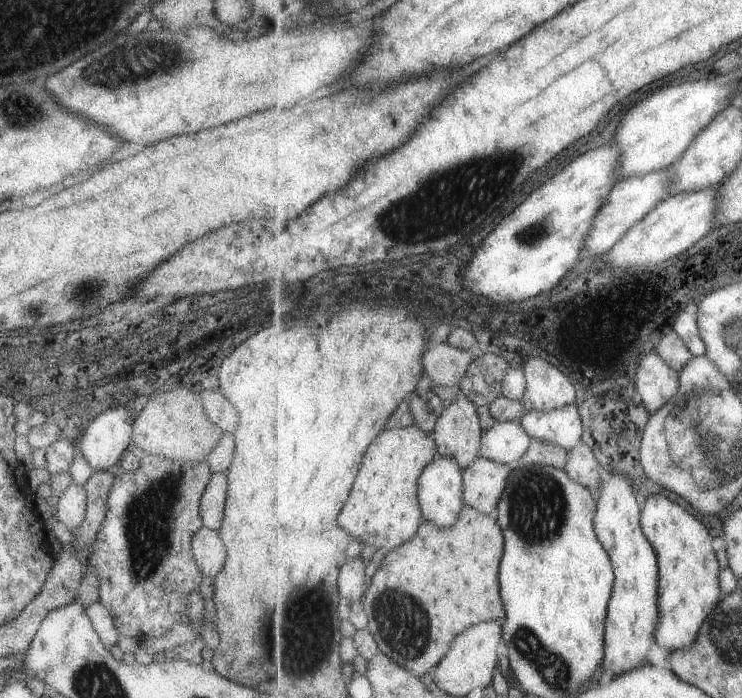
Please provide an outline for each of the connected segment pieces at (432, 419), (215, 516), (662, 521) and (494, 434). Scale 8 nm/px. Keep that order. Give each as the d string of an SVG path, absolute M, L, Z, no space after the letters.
M431 389L415 390L409 400L417 426L427 434L435 433L436 422L445 410L445 402Z
M211 473L206 487L200 496L198 508L203 527L218 531L224 515L226 488L228 482L226 474Z
M663 494L649 495L640 519L644 533L653 543L660 560L660 626L656 630L656 641L669 656L676 650L691 649L696 644L701 625L723 597L722 570L710 531L687 508L671 502Z
M496 421L482 436L480 454L506 465L517 464L529 450L532 439L521 423Z

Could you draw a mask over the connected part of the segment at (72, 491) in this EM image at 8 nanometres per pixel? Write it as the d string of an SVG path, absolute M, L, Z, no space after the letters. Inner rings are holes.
M71 484L57 497L58 501L54 510L56 518L73 534L84 519L86 505L84 489Z

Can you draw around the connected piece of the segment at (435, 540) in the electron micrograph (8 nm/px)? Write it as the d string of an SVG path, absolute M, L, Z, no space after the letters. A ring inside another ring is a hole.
M465 505L460 520L449 530L439 530L431 522L423 522L411 540L391 549L376 567L372 584L361 602L368 617L367 628L379 643L381 652L408 671L422 676L448 656L453 640L470 626L505 619L506 608L499 578L505 545L504 530L496 514L488 515Z

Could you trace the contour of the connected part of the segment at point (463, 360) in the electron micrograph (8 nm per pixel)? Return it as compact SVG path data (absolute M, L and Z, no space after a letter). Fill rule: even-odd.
M440 343L436 347L429 349L424 354L422 363L424 364L424 376L428 377L434 386L455 386L465 378L469 365L477 358L475 352L469 349L460 349L446 343Z

